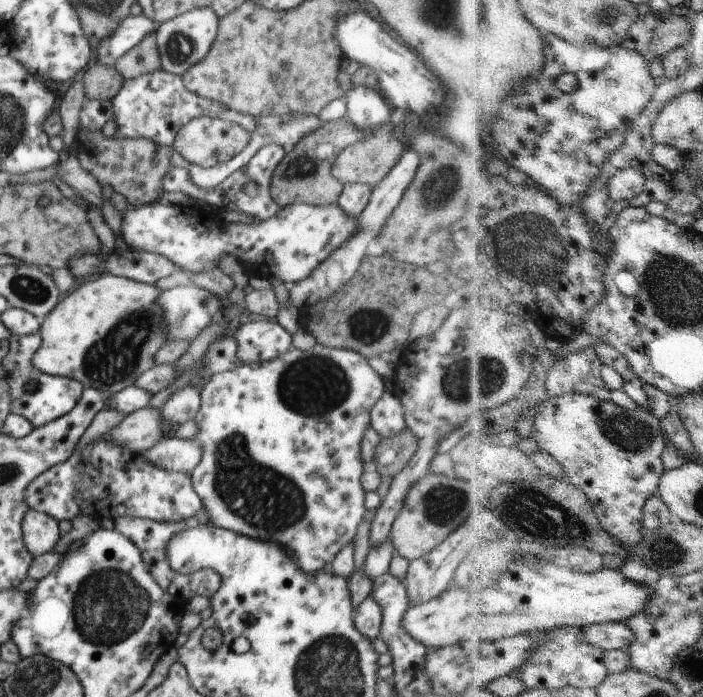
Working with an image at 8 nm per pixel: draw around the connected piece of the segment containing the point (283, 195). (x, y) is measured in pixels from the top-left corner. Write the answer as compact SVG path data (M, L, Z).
M306 135L298 143L292 152L286 154L284 159L274 170L271 181L270 194L277 206L286 207L295 203L308 205L332 205L339 200L343 192L344 184L340 183L331 174L334 156L320 156L318 154L318 142L316 136Z

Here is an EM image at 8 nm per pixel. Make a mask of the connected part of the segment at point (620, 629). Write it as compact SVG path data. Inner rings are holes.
M611 621L606 623L595 623L583 628L583 640L601 647L604 651L615 649L628 649L635 639L634 630L627 622Z

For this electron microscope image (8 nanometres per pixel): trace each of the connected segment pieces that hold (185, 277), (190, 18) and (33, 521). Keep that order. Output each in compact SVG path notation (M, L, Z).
M217 266L202 273L178 270L176 274L158 280L155 284L158 291L169 290L175 286L196 286L210 292L213 296L227 302L228 293L234 288L236 281L224 274Z
M201 7L156 26L155 36L161 69L182 77L192 66L203 60L217 36L219 18L206 7Z
M29 509L21 523L23 542L33 557L50 553L61 539L59 522L48 514Z

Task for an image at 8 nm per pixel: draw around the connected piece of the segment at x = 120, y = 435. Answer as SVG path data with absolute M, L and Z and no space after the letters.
M145 407L127 415L118 426L106 434L110 443L142 453L155 446L163 437L159 410Z

